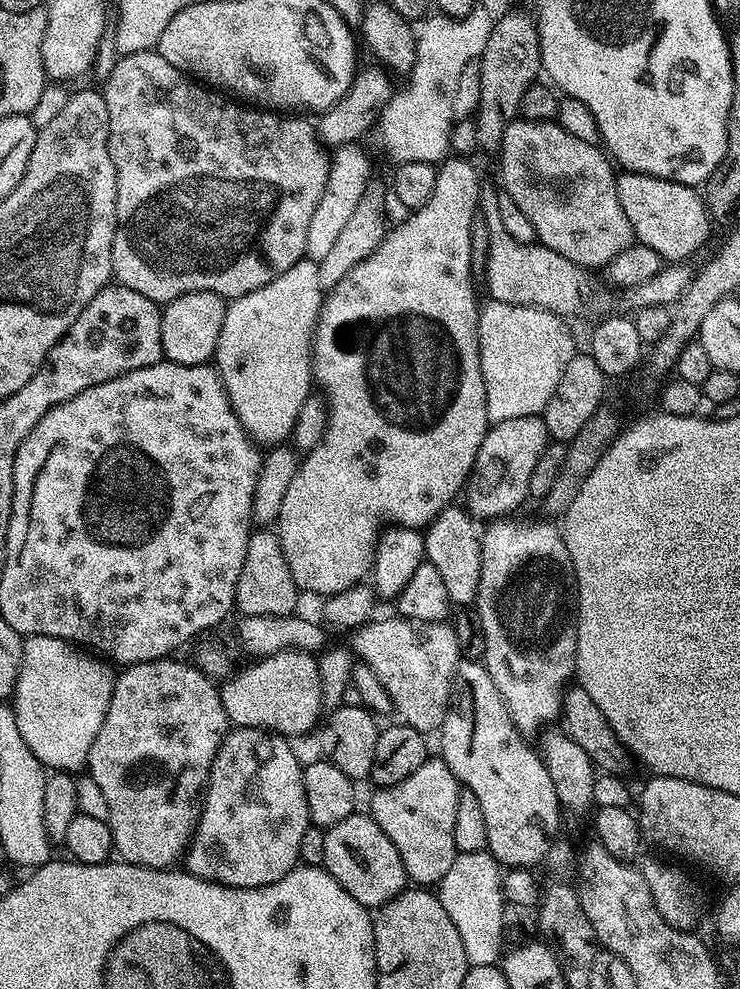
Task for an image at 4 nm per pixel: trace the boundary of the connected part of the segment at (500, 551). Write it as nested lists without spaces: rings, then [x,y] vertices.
[[[516,518],[491,521],[480,536],[482,570],[474,610],[482,618],[482,631],[486,633],[484,669],[494,678],[514,726],[525,738],[532,738],[547,729],[551,720],[561,719],[564,689],[576,671],[576,575],[561,529],[555,528],[551,519],[512,519]]]

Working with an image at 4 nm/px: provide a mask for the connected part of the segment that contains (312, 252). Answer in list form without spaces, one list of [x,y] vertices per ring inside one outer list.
[[[353,142],[339,145],[332,154],[332,168],[327,176],[326,190],[323,191],[322,199],[310,218],[309,233],[306,238],[307,259],[320,263],[326,258],[328,251],[334,248],[334,241],[342,234],[343,227],[350,222],[355,207],[358,206],[362,194],[365,193],[365,186],[370,179],[370,162],[360,144]]]

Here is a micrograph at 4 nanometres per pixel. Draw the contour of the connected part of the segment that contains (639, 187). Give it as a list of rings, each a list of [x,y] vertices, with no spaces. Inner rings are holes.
[[[621,171],[616,178],[618,202],[639,243],[650,246],[666,262],[688,262],[708,240],[710,217],[704,197],[693,185],[679,184],[641,172]]]

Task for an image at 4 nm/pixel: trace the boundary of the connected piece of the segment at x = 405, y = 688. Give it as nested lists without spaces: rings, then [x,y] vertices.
[[[392,614],[389,620],[373,619],[355,629],[351,636],[353,653],[378,674],[378,682],[390,694],[395,715],[414,730],[435,733],[444,723],[456,665],[462,660],[451,623],[420,624]]]

